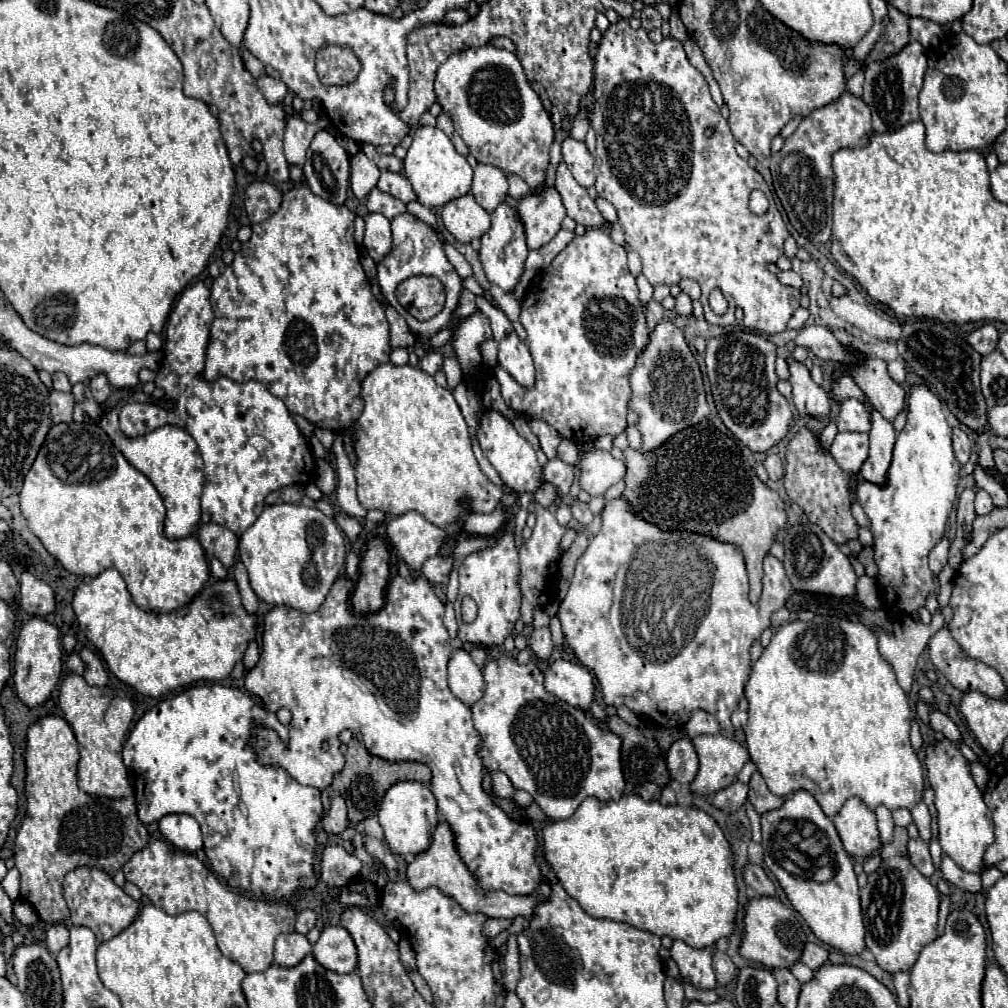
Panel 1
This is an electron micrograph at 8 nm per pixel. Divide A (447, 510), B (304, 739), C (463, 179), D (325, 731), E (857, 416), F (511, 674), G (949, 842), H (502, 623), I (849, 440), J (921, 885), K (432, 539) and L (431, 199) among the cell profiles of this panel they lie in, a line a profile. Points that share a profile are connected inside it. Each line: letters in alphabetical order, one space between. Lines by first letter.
A
B D
C L
E
F
G
H
I
J
K

